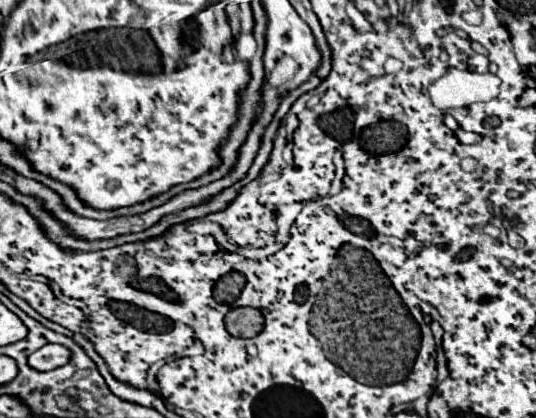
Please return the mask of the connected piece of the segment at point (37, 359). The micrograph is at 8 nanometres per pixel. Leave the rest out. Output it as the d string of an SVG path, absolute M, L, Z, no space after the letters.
M45 344L41 350L33 352L27 358L27 364L39 372L65 366L65 362L69 362L69 350L65 350L61 344Z

